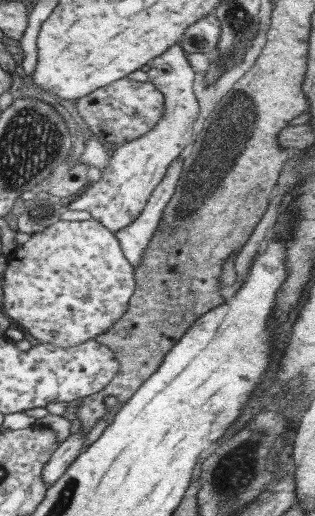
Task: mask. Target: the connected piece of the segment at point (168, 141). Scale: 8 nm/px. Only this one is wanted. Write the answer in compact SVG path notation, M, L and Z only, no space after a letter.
M174 43L162 54L147 63L147 80L163 96L163 113L148 132L137 139L116 146L107 160L97 183L88 183L82 194L62 201L67 210L84 210L108 231L118 232L134 222L146 206L150 193L165 175L169 164L175 160L192 141L192 123L196 120L199 106L192 93L194 72L184 57L183 48Z

